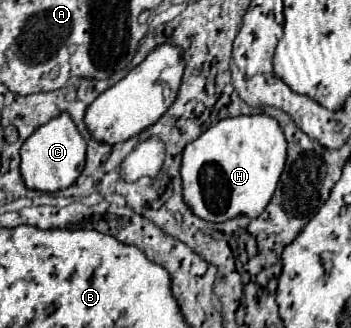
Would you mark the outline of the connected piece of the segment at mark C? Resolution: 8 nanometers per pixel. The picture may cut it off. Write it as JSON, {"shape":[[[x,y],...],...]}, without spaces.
{"shape":[[[67,112],[37,128],[21,146],[21,176],[29,190],[57,192],[69,188],[85,166],[85,140]]]}

